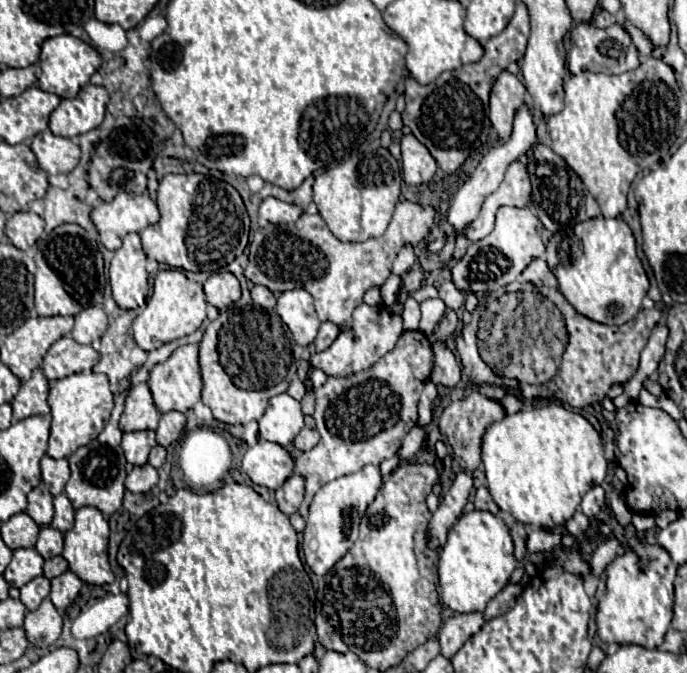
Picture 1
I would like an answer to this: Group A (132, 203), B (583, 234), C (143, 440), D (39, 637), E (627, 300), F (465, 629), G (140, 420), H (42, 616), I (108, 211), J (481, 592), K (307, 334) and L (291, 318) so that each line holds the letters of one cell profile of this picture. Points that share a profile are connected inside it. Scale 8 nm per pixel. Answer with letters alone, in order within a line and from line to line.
A I
B E
C
D H
F
G
J
K L

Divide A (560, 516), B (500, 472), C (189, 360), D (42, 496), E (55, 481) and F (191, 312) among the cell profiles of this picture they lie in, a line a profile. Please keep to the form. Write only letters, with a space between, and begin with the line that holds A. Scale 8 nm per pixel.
A B
C
D
E
F

